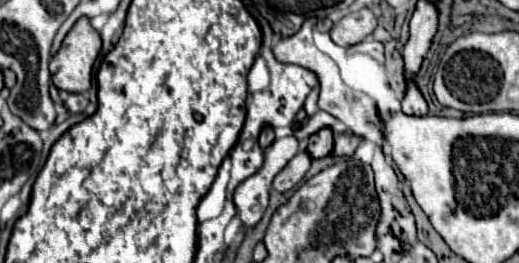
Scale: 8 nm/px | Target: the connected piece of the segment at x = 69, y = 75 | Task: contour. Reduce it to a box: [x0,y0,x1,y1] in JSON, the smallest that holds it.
[50,16,100,92]

